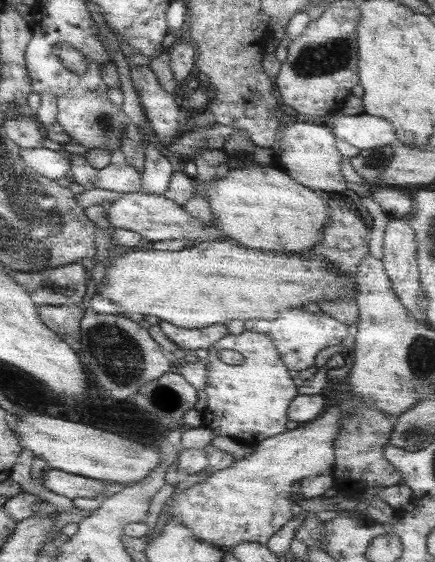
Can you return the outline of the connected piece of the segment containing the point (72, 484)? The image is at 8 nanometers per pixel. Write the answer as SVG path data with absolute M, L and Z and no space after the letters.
M51 468L40 479L42 480L41 485L47 490L51 490L53 494L65 496L69 500L74 498L100 499L100 494L104 490L101 481L91 480L84 476L77 476Z

